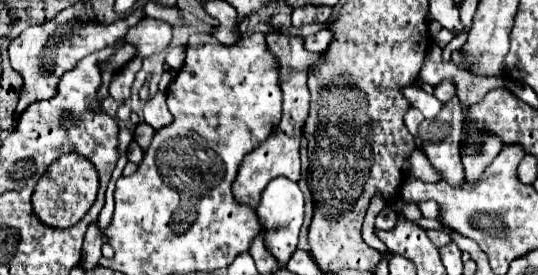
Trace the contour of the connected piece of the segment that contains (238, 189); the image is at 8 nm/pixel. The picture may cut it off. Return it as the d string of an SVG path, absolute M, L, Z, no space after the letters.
M273 28L267 34L267 46L275 54L277 70L279 70L279 88L283 90L283 114L277 130L271 132L271 136L261 142L255 152L249 152L239 168L239 176L233 184L233 196L239 204L249 204L255 208L259 204L259 196L263 188L277 176L285 176L293 182L301 178L301 162L299 162L299 142L301 142L301 130L305 124L305 118L309 114L309 88L307 88L307 70L309 66L319 60L321 54L305 50L303 38L289 38L281 34L277 28Z

